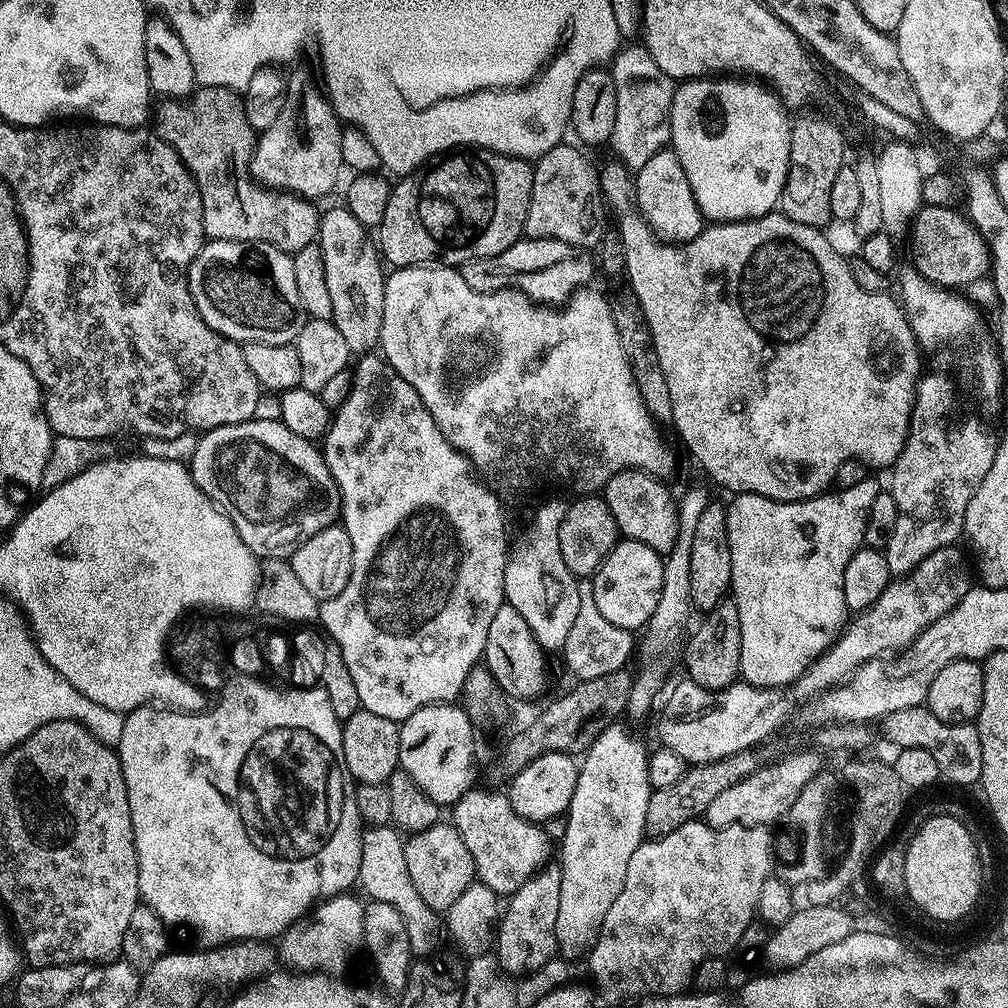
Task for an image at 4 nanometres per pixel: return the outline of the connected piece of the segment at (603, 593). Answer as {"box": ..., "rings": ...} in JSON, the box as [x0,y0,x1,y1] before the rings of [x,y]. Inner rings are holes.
{"box":[591,538,663,630],"rings":[[[627,538],[617,540],[596,575],[591,577],[594,601],[599,613],[618,627],[629,630],[645,627],[654,614],[658,598],[662,594],[663,569],[661,553],[650,550],[650,546]]]}

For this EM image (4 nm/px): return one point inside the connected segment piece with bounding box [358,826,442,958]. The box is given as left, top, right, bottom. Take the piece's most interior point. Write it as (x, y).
(384, 876)

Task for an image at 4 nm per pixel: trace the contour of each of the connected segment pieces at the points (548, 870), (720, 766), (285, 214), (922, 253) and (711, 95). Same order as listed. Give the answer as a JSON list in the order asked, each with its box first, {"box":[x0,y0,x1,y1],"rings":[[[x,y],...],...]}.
[{"box":[494,862,562,974],"rings":[[[556,862],[545,864],[510,896],[500,917],[500,927],[494,945],[495,955],[499,956],[500,964],[507,972],[531,974],[554,959],[558,952],[556,923],[560,902],[562,902],[562,874],[560,865]]]},{"box":[647,746,769,838],"rings":[[[764,746],[747,748],[709,764],[697,764],[684,771],[678,782],[653,789],[647,806],[647,835],[652,838],[665,836],[678,830],[678,826],[686,826],[691,820],[700,820],[710,802],[714,802],[714,798],[718,798],[722,790],[727,790],[729,786],[734,786],[734,782],[754,774],[765,766],[769,759],[766,749]]]},{"box":[154,87,321,254],"rings":[[[197,87],[187,103],[168,98],[161,104],[164,105],[161,108],[159,105],[154,112],[154,120],[160,123],[158,135],[179,154],[198,186],[198,194],[202,198],[202,226],[208,240],[269,244],[283,252],[295,254],[302,250],[302,246],[310,246],[319,237],[321,213],[316,212],[315,203],[301,196],[267,190],[258,186],[252,179],[252,149],[256,147],[258,136],[250,122],[246,122],[244,101],[239,91],[230,88]]]},{"box":[910,206,990,290],"rings":[[[924,206],[910,225],[912,232],[912,264],[915,275],[949,290],[964,290],[967,284],[985,279],[990,268],[988,246],[971,220],[955,207]]]},{"box":[669,74,792,221],"rings":[[[736,74],[683,81],[673,94],[669,130],[671,151],[682,162],[690,190],[694,190],[694,202],[709,221],[753,220],[768,215],[779,205],[790,166],[792,122],[784,101],[767,83]]]}]

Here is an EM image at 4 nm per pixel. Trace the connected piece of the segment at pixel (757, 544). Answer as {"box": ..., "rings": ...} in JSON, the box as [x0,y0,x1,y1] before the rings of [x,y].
{"box":[726,478,882,688],"rings":[[[875,478],[858,482],[858,486],[850,486],[839,490],[829,490],[821,495],[812,496],[809,500],[771,500],[753,492],[742,492],[731,497],[732,504],[727,505],[726,534],[730,542],[730,570],[732,571],[731,599],[737,604],[738,618],[741,622],[741,662],[740,673],[743,683],[752,684],[756,688],[783,688],[796,683],[802,673],[814,663],[819,656],[836,641],[837,636],[846,627],[846,617],[849,615],[846,598],[842,590],[842,578],[846,574],[846,566],[850,558],[864,544],[864,529],[866,518],[870,514],[870,505],[882,491],[882,484]]]}

